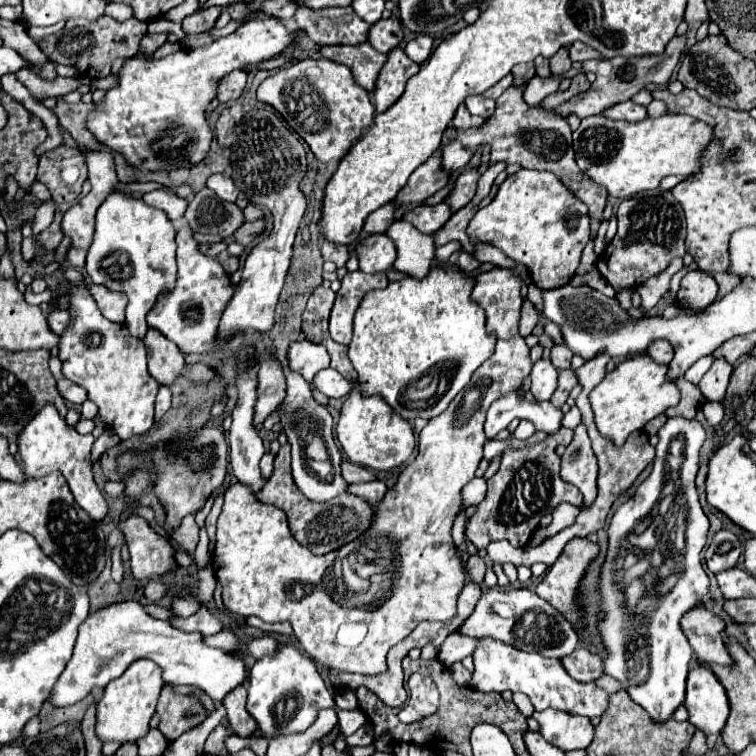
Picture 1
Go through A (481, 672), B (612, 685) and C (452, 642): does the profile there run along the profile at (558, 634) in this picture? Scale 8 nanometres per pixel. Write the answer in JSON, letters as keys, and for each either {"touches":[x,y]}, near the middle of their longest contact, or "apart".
{"A":{"touches":[519,648]},"B":"apart","C":{"touches":[466,635]}}

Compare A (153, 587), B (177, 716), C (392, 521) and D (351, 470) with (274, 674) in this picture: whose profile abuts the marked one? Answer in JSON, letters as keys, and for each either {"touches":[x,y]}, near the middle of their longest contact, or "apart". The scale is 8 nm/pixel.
{"A":"apart","B":"apart","C":{"touches":[310,657]},"D":"apart"}

